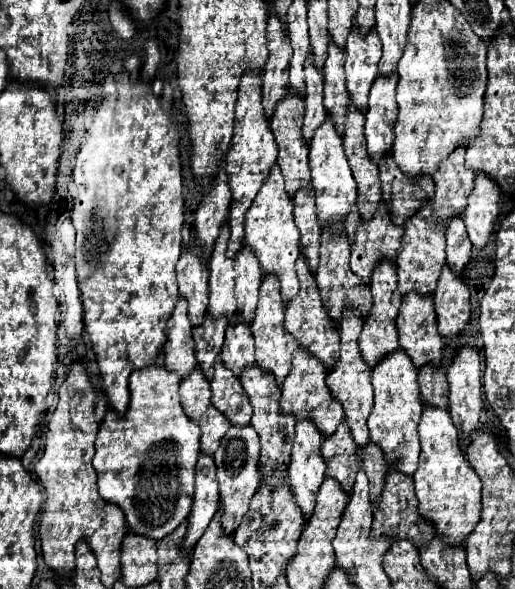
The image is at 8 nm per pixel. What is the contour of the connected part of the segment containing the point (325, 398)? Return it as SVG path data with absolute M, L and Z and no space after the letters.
M299 347L295 351L295 357L293 357L293 369L291 369L291 373L287 375L287 379L281 387L283 389L281 409L283 409L283 413L291 413L295 417L295 421L311 419L317 425L319 433L323 437L329 437L329 435L335 433L335 429L343 421L343 407L329 393L329 389L325 385L325 375L327 373L325 373L325 367L321 365L321 361L315 359L313 355L309 355L307 349Z

